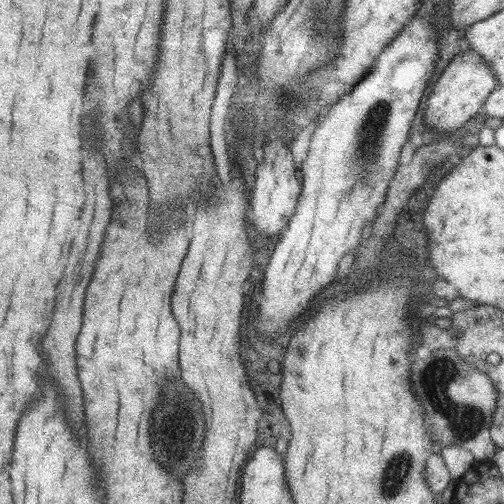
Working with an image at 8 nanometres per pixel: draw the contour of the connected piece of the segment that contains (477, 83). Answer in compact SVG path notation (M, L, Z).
M462 49L449 60L431 87L432 90L425 101L424 123L433 131L445 134L457 132L457 128L462 128L471 118L479 117L485 98L497 86L497 77L493 75L487 62L483 61L483 57L479 57L479 54L471 49Z

